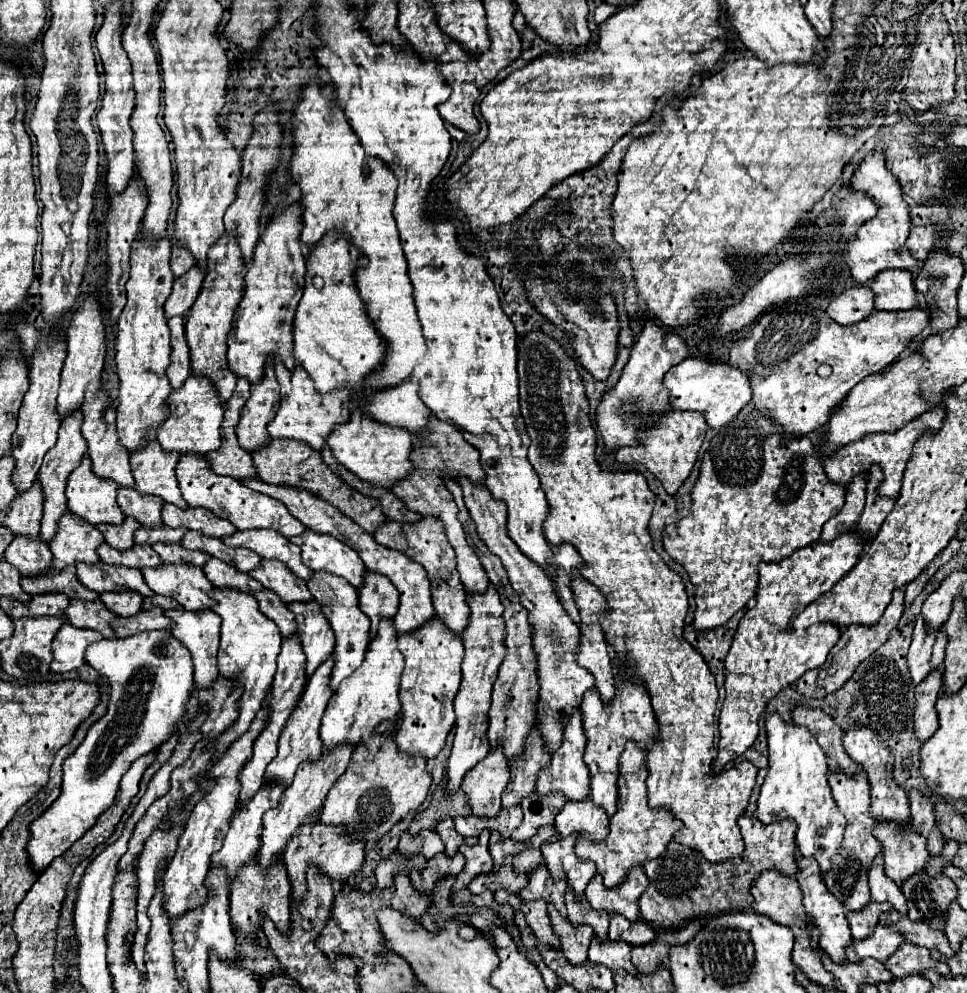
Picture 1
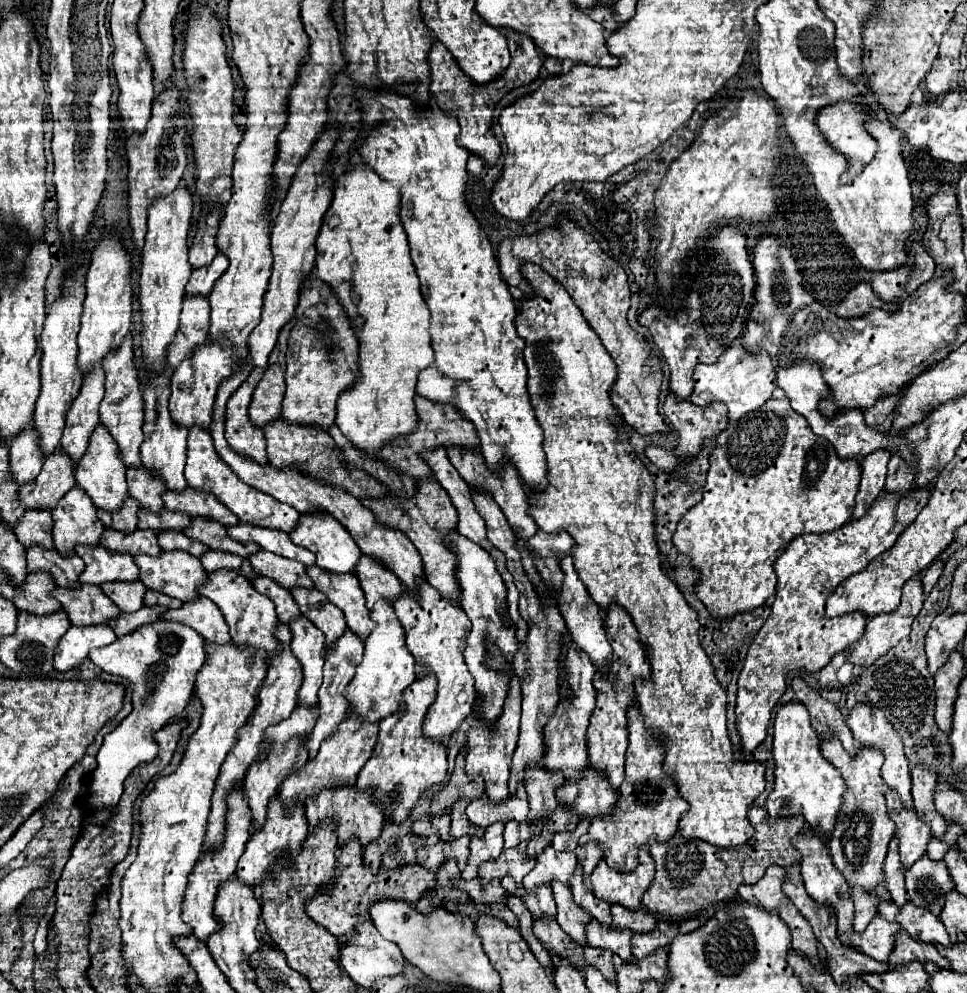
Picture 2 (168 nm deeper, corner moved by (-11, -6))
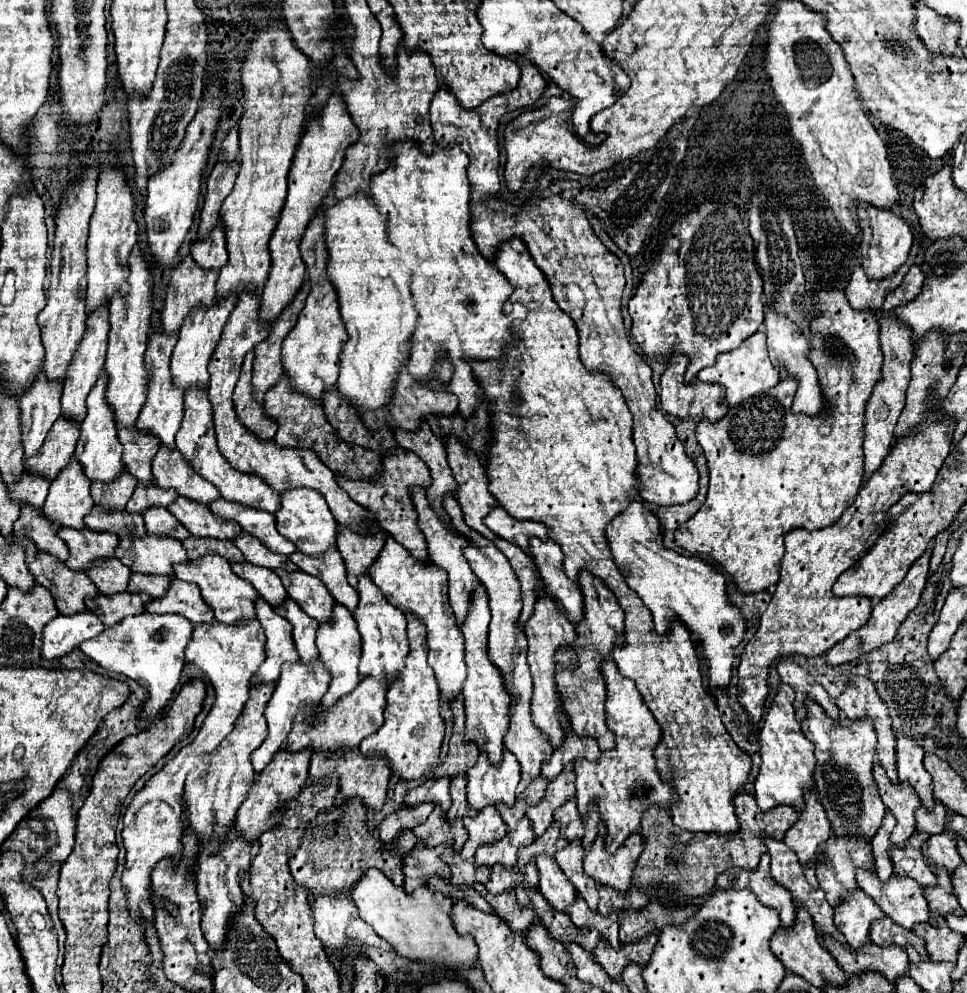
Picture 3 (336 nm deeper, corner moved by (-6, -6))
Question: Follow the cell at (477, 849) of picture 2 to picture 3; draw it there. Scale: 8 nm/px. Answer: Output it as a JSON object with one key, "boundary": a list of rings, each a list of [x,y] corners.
{"boundary":[[[484,808],[482,812],[478,812],[476,818],[466,818],[462,822],[470,834],[468,842],[460,852],[464,860],[470,860],[480,846],[498,842],[502,840],[502,836],[506,836],[506,824],[502,824],[502,818],[498,816],[496,808]]]}

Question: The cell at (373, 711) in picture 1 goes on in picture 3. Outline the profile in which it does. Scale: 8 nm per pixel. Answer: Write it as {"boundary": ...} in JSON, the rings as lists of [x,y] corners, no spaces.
{"boundary":[[[362,576],[362,580],[358,582],[358,592],[360,602],[354,612],[362,636],[362,658],[358,664],[358,672],[362,678],[384,674],[384,688],[388,688],[396,680],[398,672],[404,668],[406,656],[410,652],[406,636],[406,616],[402,616],[402,612],[398,612],[398,608],[394,608],[382,596],[382,592],[378,592],[378,586],[370,580],[370,576]]]}

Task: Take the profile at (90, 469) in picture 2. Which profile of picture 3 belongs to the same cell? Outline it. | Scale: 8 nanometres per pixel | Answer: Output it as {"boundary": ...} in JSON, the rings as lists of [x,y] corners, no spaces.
{"boundary":[[[102,376],[98,378],[98,384],[94,386],[94,392],[90,392],[86,406],[88,414],[86,420],[80,426],[80,440],[76,444],[74,458],[80,462],[84,476],[90,482],[102,482],[102,484],[112,484],[120,474],[122,474],[122,444],[118,440],[118,432],[114,428],[114,420],[110,420],[110,408],[106,408],[106,400],[102,400]]]}

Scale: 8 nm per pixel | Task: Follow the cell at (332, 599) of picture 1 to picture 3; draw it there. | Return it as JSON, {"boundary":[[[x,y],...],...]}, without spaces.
{"boundary":[[[338,550],[328,552],[326,556],[302,556],[302,552],[294,552],[290,560],[306,574],[312,574],[324,582],[334,600],[346,606],[350,612],[358,608],[358,592],[346,580],[346,564]]]}

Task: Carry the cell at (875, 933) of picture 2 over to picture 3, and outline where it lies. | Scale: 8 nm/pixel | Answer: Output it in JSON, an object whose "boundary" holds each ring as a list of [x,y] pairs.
{"boundary":[[[860,888],[846,900],[846,904],[838,904],[834,910],[834,924],[844,934],[848,944],[856,950],[870,944],[870,926],[872,922],[884,918],[886,914],[874,904],[870,896],[866,896]]]}

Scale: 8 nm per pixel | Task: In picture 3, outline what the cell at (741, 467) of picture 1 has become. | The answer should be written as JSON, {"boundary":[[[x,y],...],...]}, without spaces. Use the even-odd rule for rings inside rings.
{"boundary":[[[818,288],[816,306],[818,306],[818,314],[820,316],[810,322],[810,328],[812,328],[812,352],[810,352],[810,360],[812,360],[812,364],[818,370],[820,386],[822,386],[822,392],[826,396],[826,414],[824,416],[816,416],[816,418],[806,416],[806,414],[792,414],[790,406],[792,406],[792,398],[794,398],[794,392],[796,392],[796,380],[792,380],[790,376],[784,376],[784,380],[780,380],[780,384],[776,384],[768,392],[762,392],[756,398],[752,396],[750,400],[744,400],[742,404],[730,408],[728,414],[722,420],[718,420],[714,424],[708,422],[708,420],[702,420],[698,424],[698,428],[696,428],[696,440],[700,442],[700,446],[704,450],[704,456],[708,460],[710,486],[708,486],[708,496],[706,496],[704,506],[690,520],[682,522],[678,526],[678,530],[674,532],[676,546],[688,550],[690,554],[704,554],[704,556],[714,558],[732,576],[736,588],[742,594],[756,594],[756,592],[768,590],[770,586],[774,586],[778,582],[778,570],[780,570],[780,560],[782,560],[782,544],[784,544],[784,534],[788,530],[792,530],[792,528],[816,530],[816,528],[826,528],[826,526],[834,524],[842,516],[842,512],[848,506],[852,506],[852,502],[854,502],[854,498],[856,498],[856,494],[860,490],[860,484],[862,484],[862,424],[864,424],[864,404],[870,398],[870,392],[872,392],[874,384],[880,380],[880,368],[882,368],[882,350],[880,350],[880,342],[878,342],[878,322],[876,322],[874,312],[850,308],[850,304],[848,304],[842,288]],[[830,344],[846,346],[846,350],[854,352],[856,362],[840,360],[838,352],[830,350]]]}

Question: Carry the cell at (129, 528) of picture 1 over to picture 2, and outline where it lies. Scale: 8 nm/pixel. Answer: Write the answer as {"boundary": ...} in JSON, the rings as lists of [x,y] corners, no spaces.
{"boundary":[[[127,496],[119,512],[97,512],[97,514],[105,526],[115,528],[119,532],[133,532],[137,528],[137,510],[139,510],[139,504],[135,504],[135,500]]]}

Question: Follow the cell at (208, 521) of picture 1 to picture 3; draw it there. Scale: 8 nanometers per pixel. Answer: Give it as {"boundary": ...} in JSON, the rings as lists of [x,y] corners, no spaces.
{"boundary":[[[160,446],[158,456],[154,456],[154,464],[152,464],[152,474],[154,474],[154,482],[168,490],[174,488],[178,492],[178,496],[184,496],[188,500],[200,502],[204,506],[208,506],[210,502],[216,502],[218,490],[202,480],[188,464],[186,460],[182,460],[180,452],[166,452],[166,448]]]}

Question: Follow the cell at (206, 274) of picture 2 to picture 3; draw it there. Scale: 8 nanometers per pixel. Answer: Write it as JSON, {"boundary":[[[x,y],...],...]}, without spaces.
{"boundary":[[[218,224],[206,240],[194,242],[192,258],[202,270],[220,270],[226,264],[228,252],[226,252],[226,240],[222,236],[222,224]]]}

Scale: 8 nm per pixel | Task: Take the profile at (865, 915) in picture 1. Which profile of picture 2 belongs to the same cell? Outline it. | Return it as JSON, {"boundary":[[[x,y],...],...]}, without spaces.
{"boundary":[[[881,880],[879,888],[873,888],[871,892],[863,892],[863,888],[851,888],[851,898],[855,902],[855,918],[853,918],[855,932],[863,932],[863,928],[867,928],[867,924],[875,918],[879,898],[891,900],[885,888],[885,880]]]}

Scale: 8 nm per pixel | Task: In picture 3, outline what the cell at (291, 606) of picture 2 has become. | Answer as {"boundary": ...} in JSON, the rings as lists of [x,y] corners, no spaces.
{"boundary":[[[246,562],[232,564],[232,570],[236,576],[246,578],[272,608],[280,606],[286,600],[286,588],[282,586],[282,582],[274,570],[258,568],[258,566],[246,564]]]}

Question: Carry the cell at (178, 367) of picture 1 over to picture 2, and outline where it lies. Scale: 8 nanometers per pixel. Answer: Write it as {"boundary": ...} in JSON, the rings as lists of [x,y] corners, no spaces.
{"boundary":[[[195,296],[195,300],[183,300],[181,324],[175,340],[169,344],[167,364],[177,368],[181,360],[193,354],[193,350],[207,340],[207,320],[211,320],[211,310],[205,296]]]}

